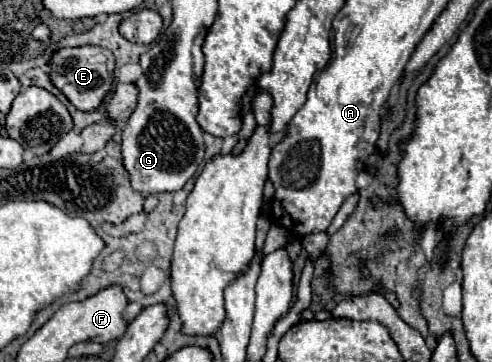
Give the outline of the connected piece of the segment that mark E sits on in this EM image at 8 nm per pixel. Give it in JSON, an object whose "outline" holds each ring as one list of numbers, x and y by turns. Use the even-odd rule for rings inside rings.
{"outline":[[84,45,84,47,68,47,54,53,50,63,52,83,68,97,68,101,80,111,94,111,102,105,104,97,112,89,114,77,114,57,106,49]]}

